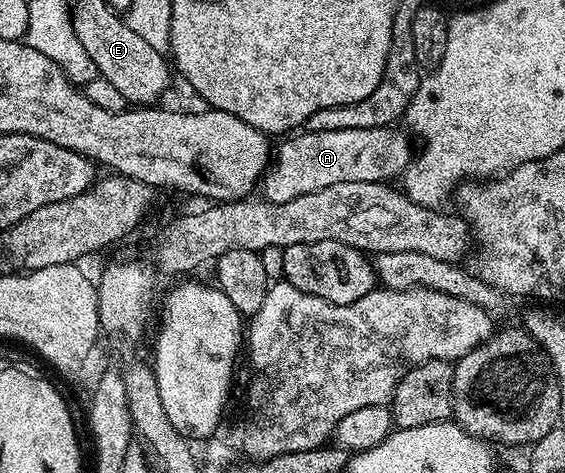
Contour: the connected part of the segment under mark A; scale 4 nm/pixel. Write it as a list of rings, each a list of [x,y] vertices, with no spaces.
[[[391,126],[366,130],[299,131],[283,139],[286,141],[279,148],[277,145],[272,163],[260,181],[261,195],[279,204],[300,198],[300,194],[312,194],[312,190],[324,190],[324,186],[336,182],[393,181],[393,176],[394,179],[401,177],[412,159],[411,137],[396,129]]]

